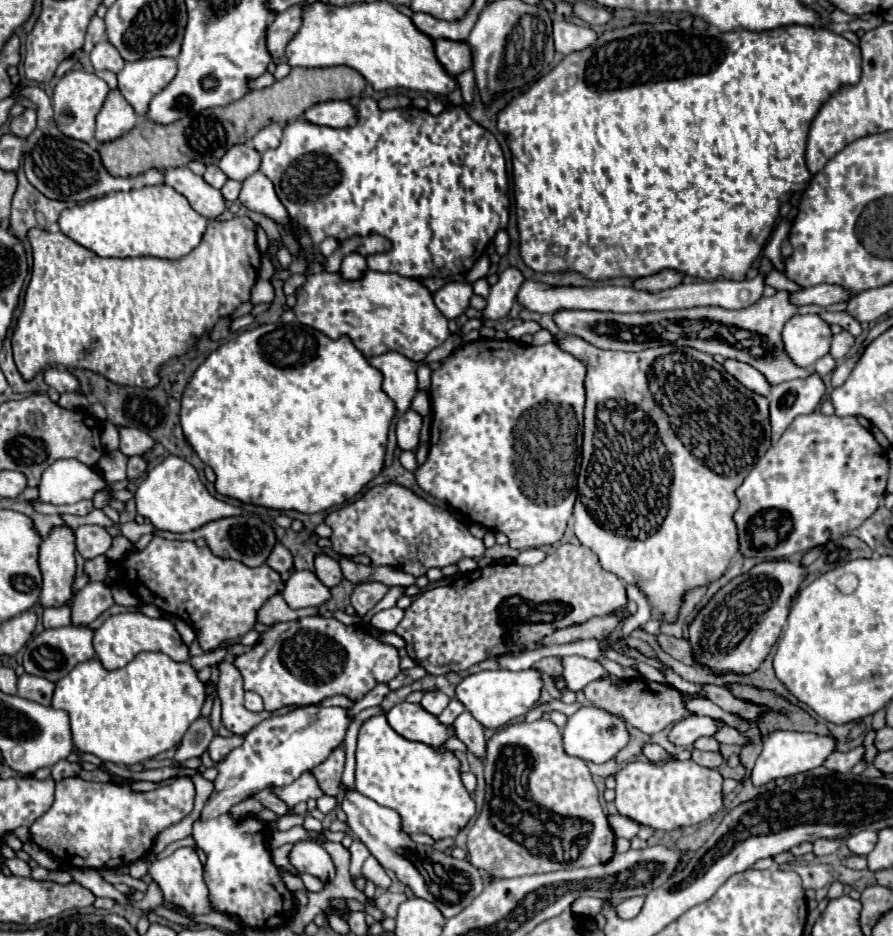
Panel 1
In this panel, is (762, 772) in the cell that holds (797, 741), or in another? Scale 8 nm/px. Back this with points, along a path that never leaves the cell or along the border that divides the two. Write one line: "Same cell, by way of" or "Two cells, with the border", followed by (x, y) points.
Same cell, by way of (782, 759)

